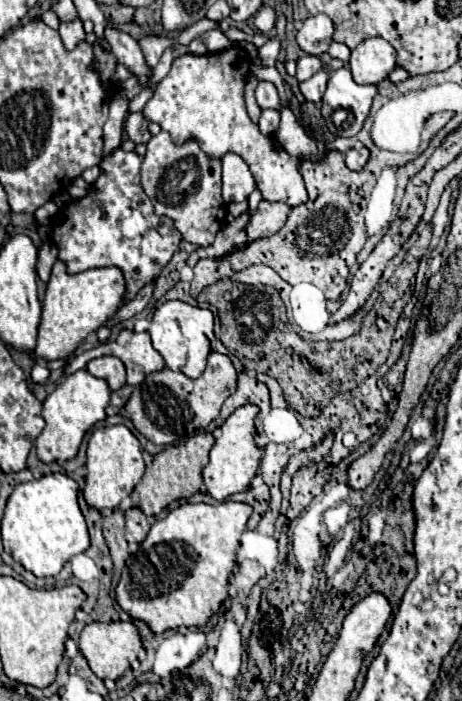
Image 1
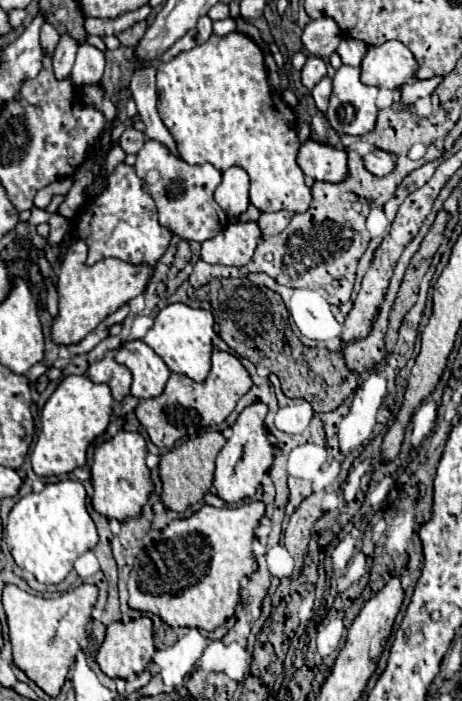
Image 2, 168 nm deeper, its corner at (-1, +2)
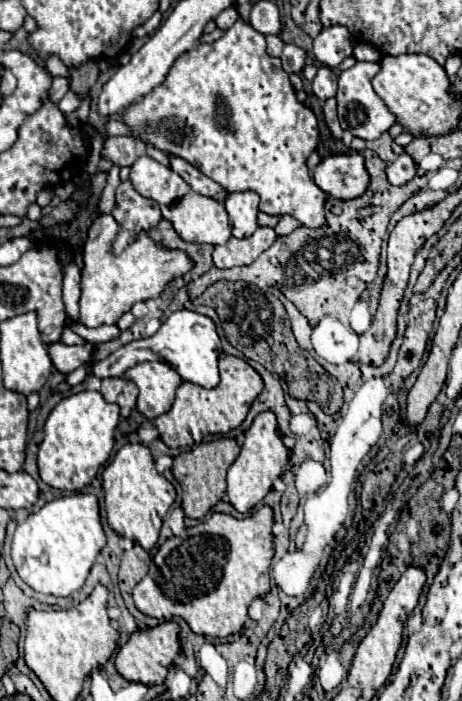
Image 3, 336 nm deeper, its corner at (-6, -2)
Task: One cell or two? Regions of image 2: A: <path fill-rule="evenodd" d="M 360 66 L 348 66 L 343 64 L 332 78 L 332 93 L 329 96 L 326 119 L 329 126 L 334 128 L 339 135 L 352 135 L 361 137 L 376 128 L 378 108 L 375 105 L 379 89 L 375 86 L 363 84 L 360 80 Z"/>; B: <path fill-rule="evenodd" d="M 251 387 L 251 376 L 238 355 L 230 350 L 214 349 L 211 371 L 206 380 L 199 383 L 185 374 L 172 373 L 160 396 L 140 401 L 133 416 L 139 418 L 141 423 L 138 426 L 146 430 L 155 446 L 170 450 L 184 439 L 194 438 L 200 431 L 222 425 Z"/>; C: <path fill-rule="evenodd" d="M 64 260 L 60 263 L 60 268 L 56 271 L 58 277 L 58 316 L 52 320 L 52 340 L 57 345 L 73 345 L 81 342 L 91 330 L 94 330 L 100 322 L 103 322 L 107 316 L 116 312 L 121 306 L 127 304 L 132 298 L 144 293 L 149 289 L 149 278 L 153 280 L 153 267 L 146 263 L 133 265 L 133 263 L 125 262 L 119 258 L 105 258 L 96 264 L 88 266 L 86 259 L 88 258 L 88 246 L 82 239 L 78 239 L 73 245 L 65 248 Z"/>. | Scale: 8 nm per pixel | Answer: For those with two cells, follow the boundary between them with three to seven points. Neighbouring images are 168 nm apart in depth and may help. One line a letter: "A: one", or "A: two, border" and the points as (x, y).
A: one
B: one
C: one

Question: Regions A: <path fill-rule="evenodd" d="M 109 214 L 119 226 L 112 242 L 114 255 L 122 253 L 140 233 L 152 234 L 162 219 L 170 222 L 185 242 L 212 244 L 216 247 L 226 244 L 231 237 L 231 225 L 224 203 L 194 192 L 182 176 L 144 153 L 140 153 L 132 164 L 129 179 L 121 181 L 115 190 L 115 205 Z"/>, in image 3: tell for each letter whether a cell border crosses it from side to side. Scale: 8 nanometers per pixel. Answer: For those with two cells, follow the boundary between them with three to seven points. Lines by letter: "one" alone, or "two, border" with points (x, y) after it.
A: two, border (129, 179), (131, 185), (136, 190), (144, 196), (150, 197), (159, 205), (163, 218)

